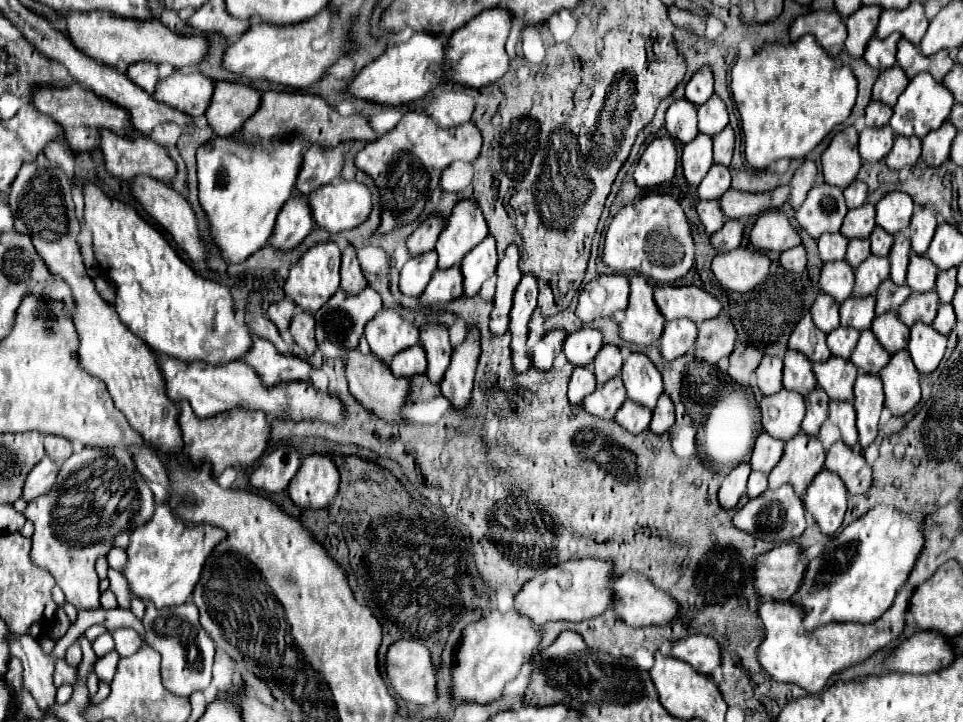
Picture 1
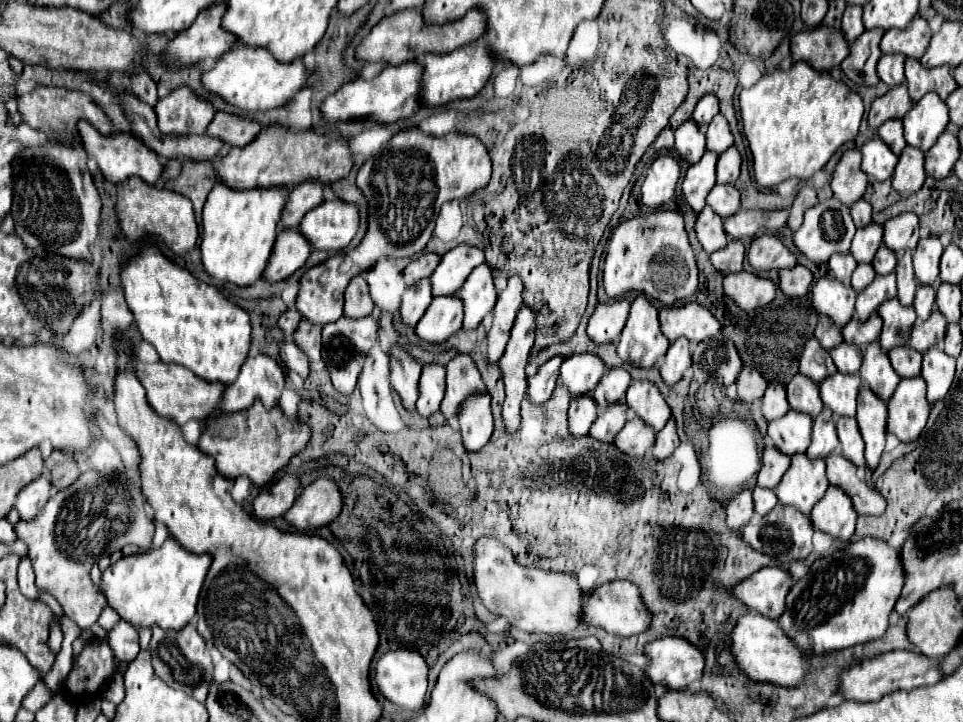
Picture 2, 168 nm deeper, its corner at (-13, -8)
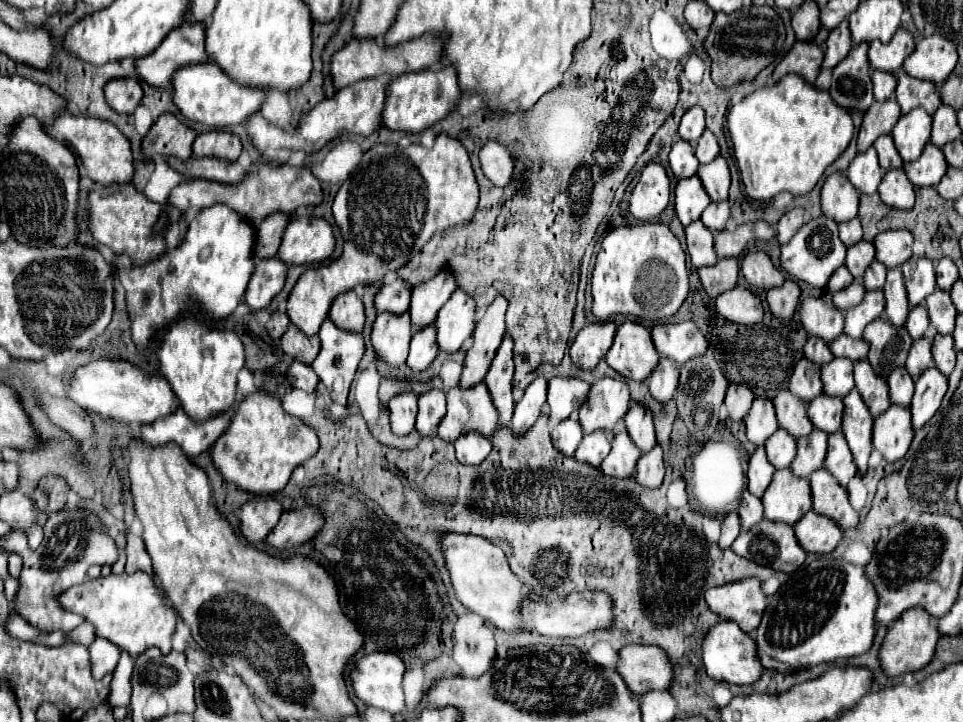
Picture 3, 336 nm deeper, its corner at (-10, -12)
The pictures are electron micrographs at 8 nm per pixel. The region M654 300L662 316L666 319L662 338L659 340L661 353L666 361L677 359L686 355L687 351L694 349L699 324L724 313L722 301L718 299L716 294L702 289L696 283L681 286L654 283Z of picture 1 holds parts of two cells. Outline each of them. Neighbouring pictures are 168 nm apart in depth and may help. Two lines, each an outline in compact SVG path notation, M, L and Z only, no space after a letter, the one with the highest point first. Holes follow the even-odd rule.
M654 283L654 300L666 321L686 318L699 325L724 313L716 294L696 283L681 286Z
M686 318L666 321L662 338L659 340L661 353L666 361L686 355L696 346L698 324Z

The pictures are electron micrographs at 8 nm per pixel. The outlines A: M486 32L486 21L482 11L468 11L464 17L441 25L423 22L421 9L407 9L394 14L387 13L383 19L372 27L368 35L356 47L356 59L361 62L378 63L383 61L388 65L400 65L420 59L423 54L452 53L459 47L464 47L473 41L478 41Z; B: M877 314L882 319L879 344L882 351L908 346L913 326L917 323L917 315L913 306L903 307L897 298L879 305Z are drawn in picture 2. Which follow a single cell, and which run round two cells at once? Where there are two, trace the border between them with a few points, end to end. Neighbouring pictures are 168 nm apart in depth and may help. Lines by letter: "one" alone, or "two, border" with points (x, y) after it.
A: one
B: one

